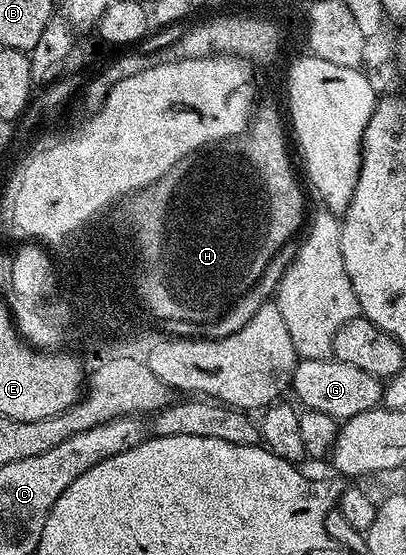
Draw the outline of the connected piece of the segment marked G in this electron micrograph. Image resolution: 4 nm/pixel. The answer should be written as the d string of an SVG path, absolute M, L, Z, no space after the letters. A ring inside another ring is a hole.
M299 359L295 364L295 372L291 378L290 394L295 394L303 402L302 406L308 411L329 413L337 421L357 417L357 413L365 413L380 406L383 402L384 380L377 378L373 373L365 373L365 369L356 369L354 365L345 365L345 361L330 359Z

